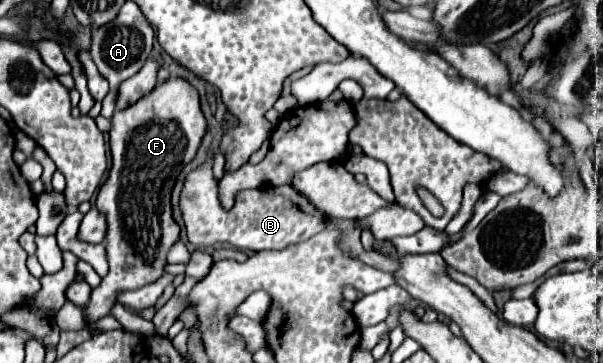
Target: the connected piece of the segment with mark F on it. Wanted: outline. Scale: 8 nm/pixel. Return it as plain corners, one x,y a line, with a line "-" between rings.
170,78
164,84
156,84
154,92
146,94
138,104
120,110
112,116
112,132
110,132
110,154
112,154
112,168
106,182
100,186
96,206
100,212
106,214
108,220
108,234
106,234
106,252
110,262
110,272
102,280
98,288
92,290
90,302
86,304
86,320
96,322
108,315
112,304
116,302
118,290
138,290
164,274
166,254
170,246
178,240
180,226
172,218
172,188
176,184
176,176
180,170
194,160
202,138
206,136
208,124
200,110
200,100
196,88
192,88
182,78

